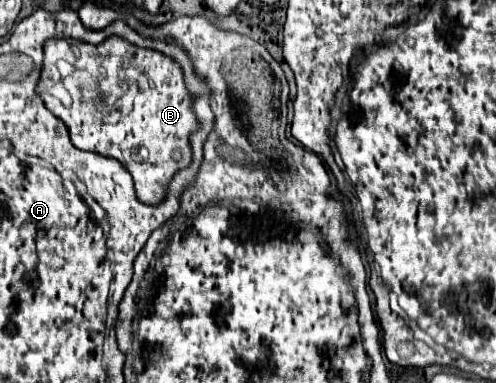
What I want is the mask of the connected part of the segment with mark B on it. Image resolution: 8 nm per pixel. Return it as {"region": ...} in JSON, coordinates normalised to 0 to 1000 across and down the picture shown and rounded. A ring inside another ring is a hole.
{"region":[[[224,94],[216,99],[212,110],[204,110],[200,120],[188,120],[188,115],[175,115],[175,110],[163,110],[163,104],[151,104],[151,99],[103,99],[103,104],[91,104],[87,115],[87,178],[83,178],[83,204],[79,204],[79,219],[75,219],[75,245],[83,251],[87,272],[115,303],[127,313],[127,324],[135,329],[139,339],[139,355],[143,355],[143,371],[147,381],[163,386],[163,392],[179,392],[179,397],[196,397],[204,407],[216,407],[216,413],[232,413],[244,423],[244,433],[264,454],[268,475],[272,475],[272,496],[276,496],[276,522],[288,527],[288,533],[304,533],[304,538],[317,538],[333,522],[337,512],[337,480],[345,475],[345,465],[377,439],[389,418],[389,397],[385,397],[385,371],[381,371],[381,355],[401,334],[401,313],[389,292],[389,251],[385,240],[377,235],[373,225],[373,209],[369,209],[369,178],[341,146],[317,136],[317,131],[292,131],[292,125],[280,125],[280,120],[264,120],[260,110],[236,99],[236,94]],[[260,204],[272,204],[276,219],[280,219],[280,240],[268,261],[268,272],[260,282],[248,282],[240,277],[240,261],[248,251],[248,219],[260,209]]]}

